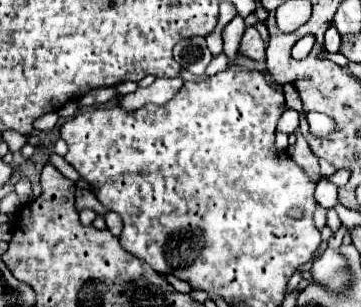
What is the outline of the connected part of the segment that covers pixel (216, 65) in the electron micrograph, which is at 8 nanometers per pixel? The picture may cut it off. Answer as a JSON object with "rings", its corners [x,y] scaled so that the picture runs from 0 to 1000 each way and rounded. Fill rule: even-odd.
{"rings":[[[612,169],[612,176],[601,176],[601,182],[584,195],[584,208],[579,208],[579,221],[573,221],[573,241],[579,241],[579,248],[607,241],[607,235],[618,235],[618,228],[629,221],[629,208],[634,208],[634,195],[629,195],[623,169]]]}

